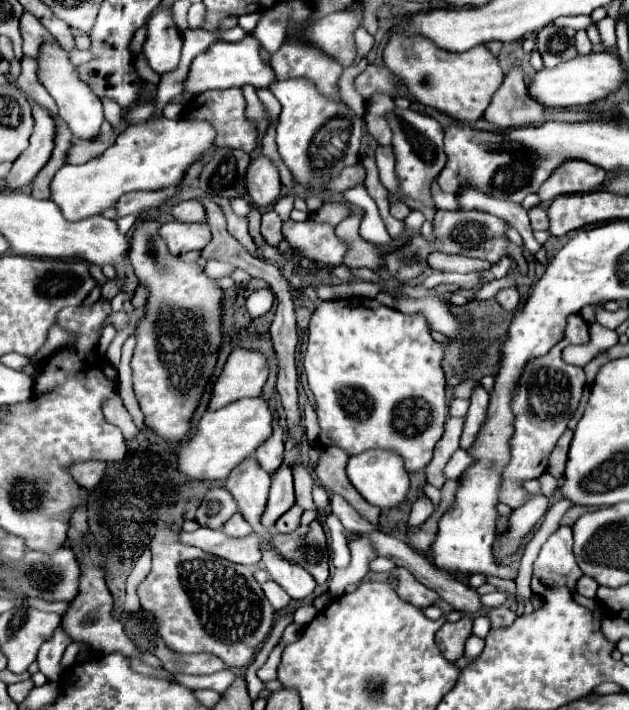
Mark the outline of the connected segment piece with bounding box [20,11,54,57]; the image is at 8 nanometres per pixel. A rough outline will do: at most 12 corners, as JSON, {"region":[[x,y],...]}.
{"region":[[24,11],[24,55],[38,57],[40,45],[54,39],[32,13]]}

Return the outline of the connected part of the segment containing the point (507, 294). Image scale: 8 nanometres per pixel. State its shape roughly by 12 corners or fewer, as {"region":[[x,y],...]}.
{"region":[[506,287],[496,293],[506,311],[516,311],[520,295],[516,287]]}

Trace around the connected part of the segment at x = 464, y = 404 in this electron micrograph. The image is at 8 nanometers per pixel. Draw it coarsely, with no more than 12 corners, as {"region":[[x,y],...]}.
{"region":[[452,399],[450,415],[464,417],[468,411],[468,399]]}

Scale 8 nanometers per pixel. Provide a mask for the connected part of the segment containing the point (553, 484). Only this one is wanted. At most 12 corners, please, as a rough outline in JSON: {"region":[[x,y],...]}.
{"region":[[545,472],[539,478],[541,492],[551,496],[558,480]]}

